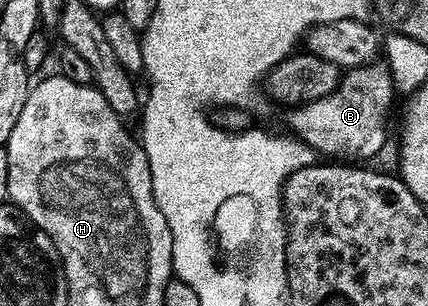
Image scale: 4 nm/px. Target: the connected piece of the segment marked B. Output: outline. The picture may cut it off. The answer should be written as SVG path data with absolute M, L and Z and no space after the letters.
M383 61L359 66L341 77L340 86L330 96L295 107L288 118L292 125L291 133L317 155L345 154L348 160L372 158L383 148L388 138L388 130L384 125L392 110L392 97L397 97L397 94L391 72Z

